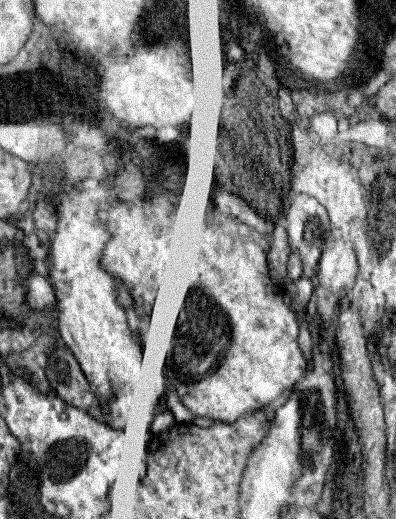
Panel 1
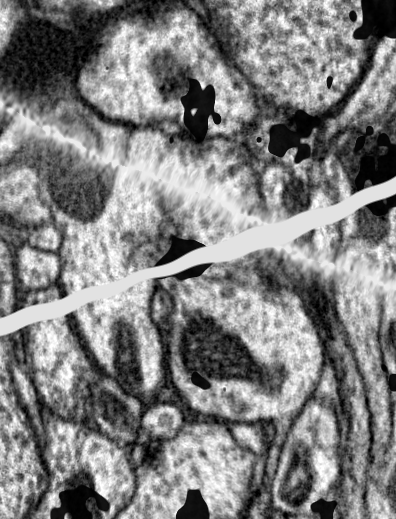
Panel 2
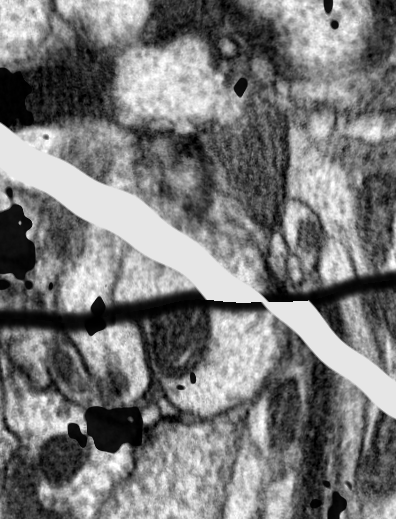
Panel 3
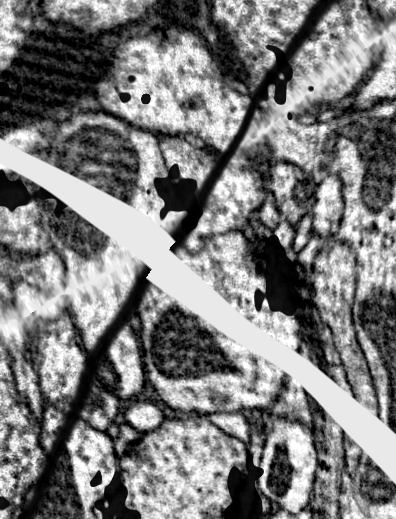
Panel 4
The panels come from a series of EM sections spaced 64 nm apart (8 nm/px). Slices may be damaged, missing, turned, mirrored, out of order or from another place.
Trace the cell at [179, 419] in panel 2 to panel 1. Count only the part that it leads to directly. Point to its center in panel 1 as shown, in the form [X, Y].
[165, 421]

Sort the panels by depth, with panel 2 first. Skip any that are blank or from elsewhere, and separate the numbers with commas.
2, 4, 3, 1

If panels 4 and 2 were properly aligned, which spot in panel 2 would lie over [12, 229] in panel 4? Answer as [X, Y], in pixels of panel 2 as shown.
[18, 201]

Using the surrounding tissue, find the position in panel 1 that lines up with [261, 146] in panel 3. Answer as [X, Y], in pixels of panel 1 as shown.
[266, 145]

